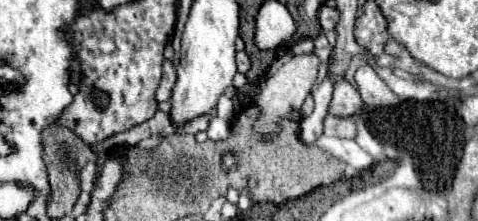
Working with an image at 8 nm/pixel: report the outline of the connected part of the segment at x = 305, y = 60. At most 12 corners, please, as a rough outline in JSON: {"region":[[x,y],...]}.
{"region":[[295,55],[257,95],[261,135],[277,133],[277,119],[301,109],[321,59]]}

